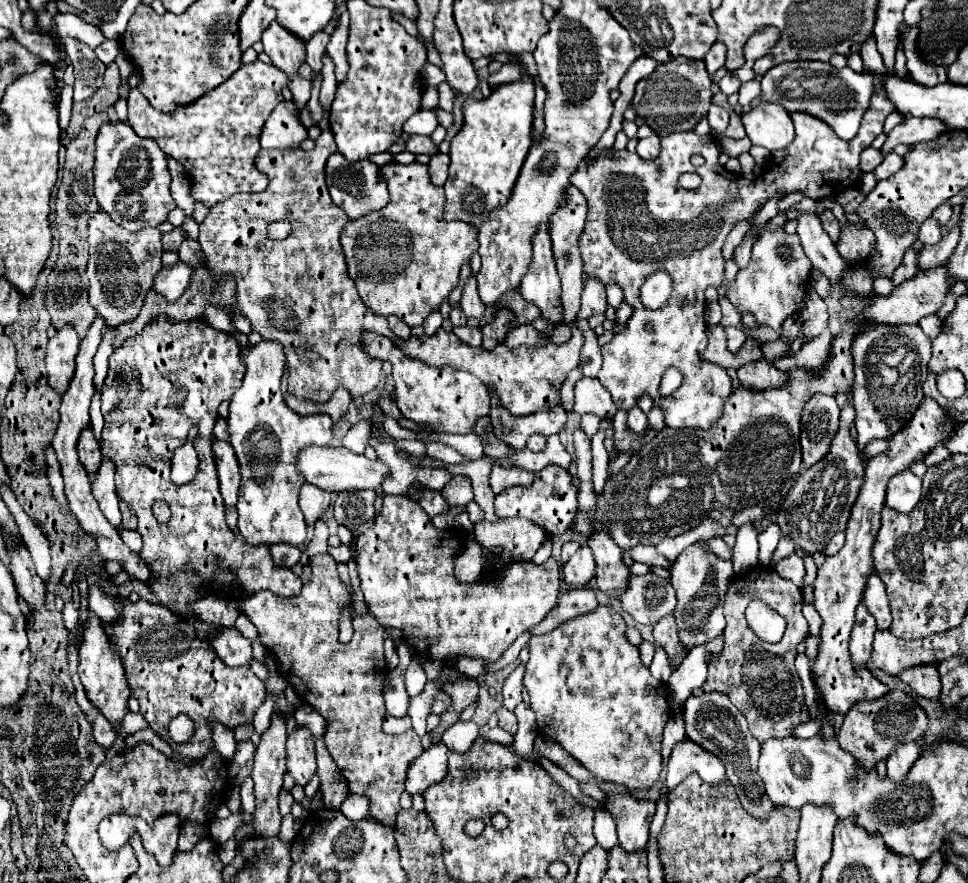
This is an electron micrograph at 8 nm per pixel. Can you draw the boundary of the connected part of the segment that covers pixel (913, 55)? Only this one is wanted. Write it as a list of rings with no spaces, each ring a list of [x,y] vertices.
[[[918,26],[914,28],[904,28],[904,54],[908,58],[908,70],[914,82],[922,84],[922,86],[936,86],[940,82],[946,82],[946,68],[944,66],[934,66],[926,60],[922,60],[918,48],[916,48],[916,38],[918,38]]]

